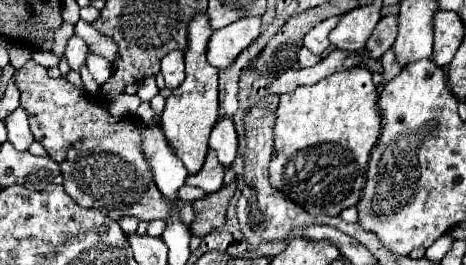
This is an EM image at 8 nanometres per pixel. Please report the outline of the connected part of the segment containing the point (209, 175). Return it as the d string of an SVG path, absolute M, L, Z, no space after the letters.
M210 149L200 175L188 175L186 183L196 185L206 193L214 193L222 187L222 179L224 179L224 165L220 165L220 161L216 159L216 153Z

